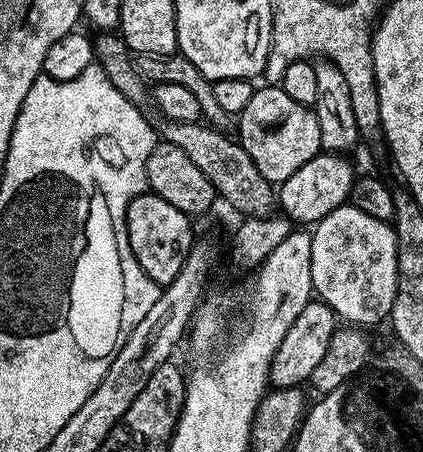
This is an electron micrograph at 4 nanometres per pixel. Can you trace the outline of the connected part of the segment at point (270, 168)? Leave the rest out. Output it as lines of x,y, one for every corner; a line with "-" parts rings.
262,85
258,92
247,98
246,103
240,108
242,115
238,119
238,132
236,138
242,147
256,161
256,169
271,183
271,185
281,185
285,179
292,177
300,165
312,161
322,151
320,145
320,121
316,121
316,113
313,107
305,107
300,101
292,101
288,93
284,93
281,85

